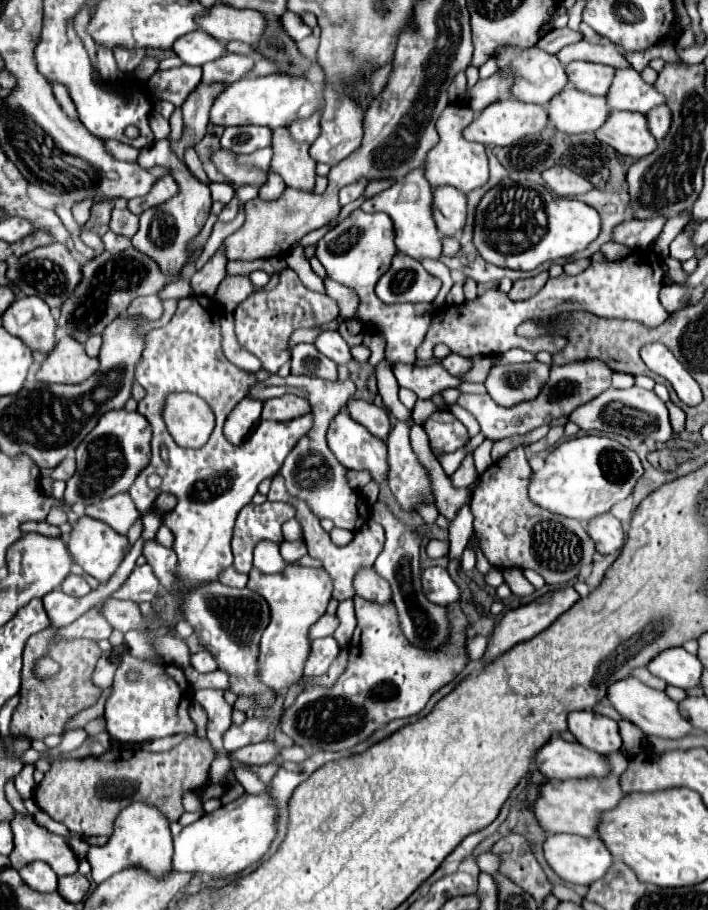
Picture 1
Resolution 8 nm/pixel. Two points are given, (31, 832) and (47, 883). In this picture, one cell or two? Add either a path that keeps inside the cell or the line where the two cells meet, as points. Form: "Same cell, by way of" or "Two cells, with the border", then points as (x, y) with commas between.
Two cells, with the border (18, 871), (20, 871), (20, 868), (30, 864), (30, 862), (44, 861), (52, 867), (52, 870), (59, 877)

